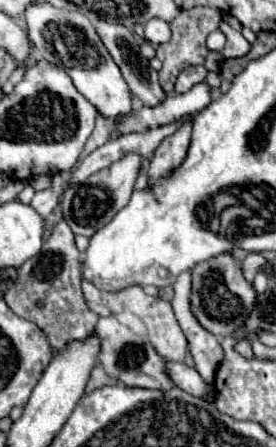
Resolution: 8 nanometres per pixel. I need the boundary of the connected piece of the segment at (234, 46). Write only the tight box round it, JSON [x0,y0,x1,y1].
[219,22,251,58]

